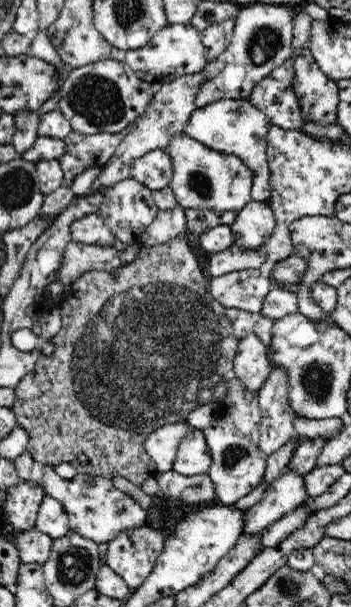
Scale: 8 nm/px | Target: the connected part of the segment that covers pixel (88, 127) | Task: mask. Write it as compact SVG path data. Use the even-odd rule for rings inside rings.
M110 58L106 61L93 62L80 67L73 67L66 72L67 77L61 84L59 111L68 119L74 131L93 135L98 133L115 133L123 131L130 123L138 120L155 95L156 86L144 82L126 63Z

